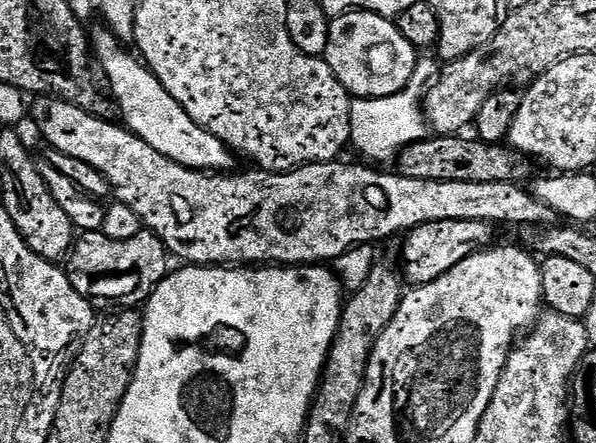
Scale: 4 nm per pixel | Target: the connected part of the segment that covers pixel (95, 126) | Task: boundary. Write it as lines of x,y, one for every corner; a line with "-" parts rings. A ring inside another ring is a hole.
57,96
35,97
32,102
32,118
33,114
34,122
38,125
38,130
42,133
43,140
51,146
51,151
63,154
64,156
76,156
76,160
84,160
84,164
92,164
92,168
96,168
96,172
100,172
100,176
104,176
104,180
108,180
113,197
117,201
128,204
140,216
143,227
149,230
150,233
155,234
166,245
167,251
175,259
177,259
176,257
183,258
181,260
183,263
193,264
195,266
225,266
227,264
230,266
248,266
251,264
308,266
311,264
330,264
333,263
334,259
348,252
354,246
364,245
366,243
381,244
380,242
384,241
385,238
392,237
393,234
400,233
399,235
401,235
403,232
415,230
420,224
428,224
436,220
480,220
481,222
489,222
491,224
511,222
514,226
534,226
533,228
538,228
543,224
553,223
556,218
554,210
548,208
548,204
544,204
525,185
517,182
489,182
488,184
480,184
479,182
412,180
411,178
405,178
405,176
397,172
385,174
382,171
385,169
375,168
370,164
362,164
366,166
353,166
350,162
342,162
343,160
314,162
311,166
300,166
296,170
287,170
285,172
275,172
261,168
249,168
250,170
244,171
243,174
238,174
239,172
207,172
205,170
193,170
187,166
181,166
180,164
176,164
176,160
168,160
168,156
156,152
156,148
152,148
152,144
144,144
144,140
140,140
140,136
136,136
133,132
126,129
125,125
119,124
117,121
114,123
114,120
110,118
98,118
94,114
88,113
84,108
74,106
72,103
67,102
65,98

